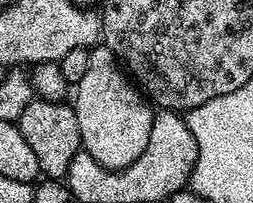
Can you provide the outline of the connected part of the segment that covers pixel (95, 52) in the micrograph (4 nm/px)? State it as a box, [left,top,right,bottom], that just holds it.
[75,44,155,170]

